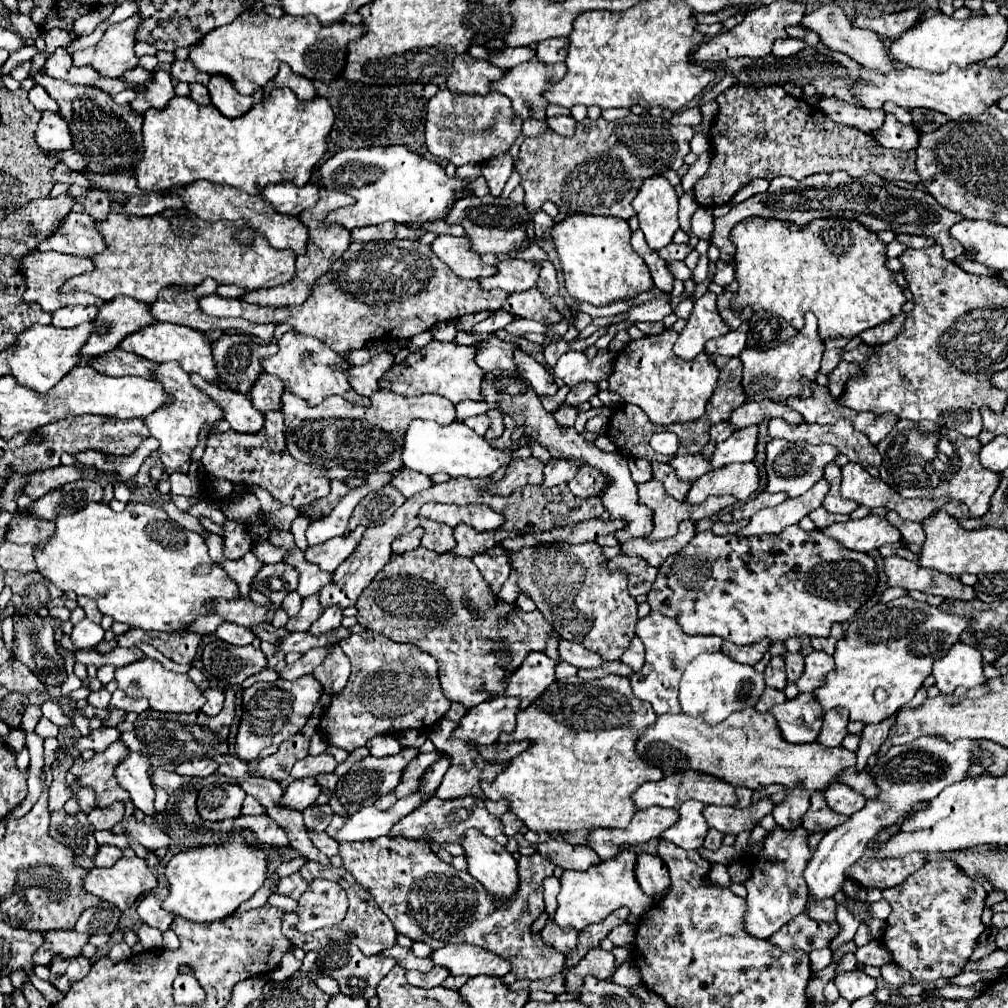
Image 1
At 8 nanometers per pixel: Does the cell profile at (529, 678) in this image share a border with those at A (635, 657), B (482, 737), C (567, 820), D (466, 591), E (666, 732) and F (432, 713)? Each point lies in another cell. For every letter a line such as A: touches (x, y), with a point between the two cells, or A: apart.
A: apart
B: touches (514, 696)
C: touches (540, 695)
D: touches (518, 667)
E: apart
F: apart

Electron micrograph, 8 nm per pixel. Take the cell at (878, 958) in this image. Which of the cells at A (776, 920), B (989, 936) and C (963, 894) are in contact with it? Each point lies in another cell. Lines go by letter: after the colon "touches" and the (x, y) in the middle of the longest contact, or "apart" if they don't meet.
A: apart
B: apart
C: touches (888, 949)

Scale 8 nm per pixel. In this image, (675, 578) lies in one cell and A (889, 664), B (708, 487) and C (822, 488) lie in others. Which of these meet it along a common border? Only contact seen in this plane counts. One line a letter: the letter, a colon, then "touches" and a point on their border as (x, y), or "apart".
A: touches (851, 618)
B: apart
C: touches (766, 534)

